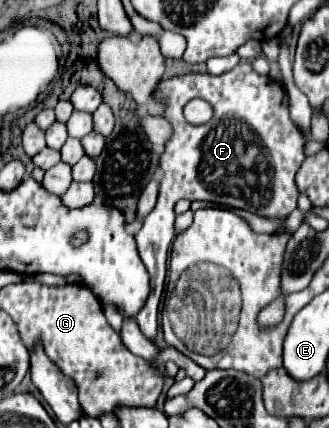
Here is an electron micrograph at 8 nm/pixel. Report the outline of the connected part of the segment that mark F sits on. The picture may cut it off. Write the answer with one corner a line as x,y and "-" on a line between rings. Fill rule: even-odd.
240,62
236,68
220,74
220,76
212,76
212,74
178,74
178,76
160,80
154,96
156,96
156,100
164,102
164,118
172,126
172,136
168,138
164,154
160,156
162,178
160,178
160,194
158,194
156,208
144,218
142,228
134,234
138,254
140,254
144,266
150,274
150,286
152,286
150,302
134,316
134,320
140,326
142,334
150,340
154,340
156,332
158,332
158,304
160,304
160,296
162,296
164,280
166,280
168,248
170,248
170,244
172,244
175,237
174,222
176,214
174,204
180,198
206,200
206,202
228,206
228,208
250,210
250,212
254,212
258,216
264,216
264,218
284,220
284,218
288,218
288,214
292,210
296,210
298,190
296,190
296,184
294,184
294,176
296,176
296,170
300,168
300,164
304,162
304,146
310,140
310,134
304,136
304,132
292,122
288,94
282,88
282,84
278,84
270,76
256,74
248,62
-
194,98
202,98
214,108
214,116
212,116
210,122
200,124
200,126
194,126
194,124
186,122
182,112
184,112
184,106

